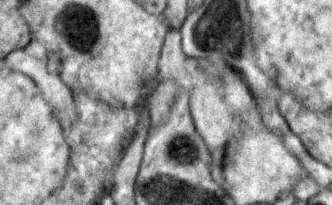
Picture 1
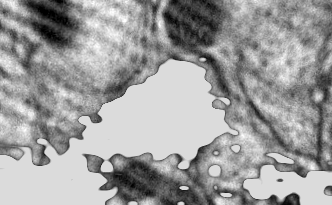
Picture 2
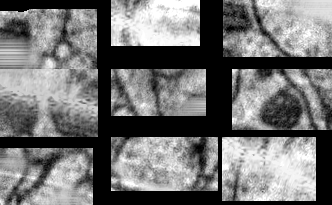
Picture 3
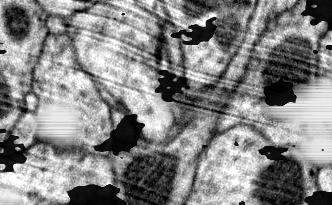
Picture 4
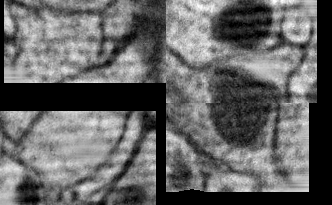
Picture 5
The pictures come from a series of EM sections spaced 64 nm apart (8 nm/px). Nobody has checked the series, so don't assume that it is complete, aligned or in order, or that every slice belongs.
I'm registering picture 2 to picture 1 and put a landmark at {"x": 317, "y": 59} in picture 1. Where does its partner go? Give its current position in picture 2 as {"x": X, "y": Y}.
{"x": 282, "y": 49}

